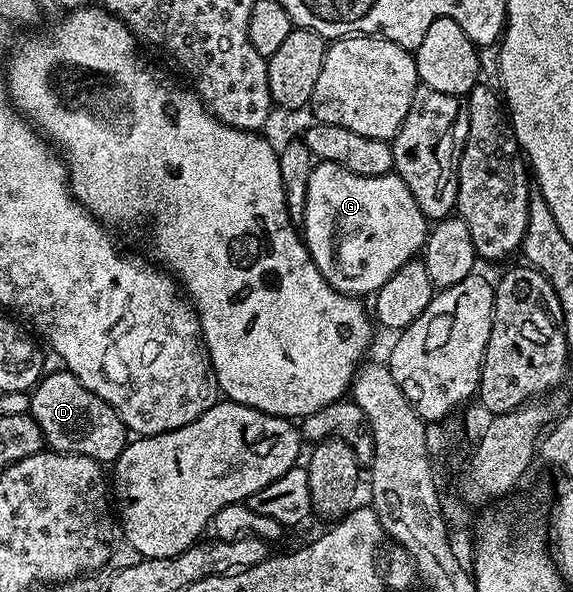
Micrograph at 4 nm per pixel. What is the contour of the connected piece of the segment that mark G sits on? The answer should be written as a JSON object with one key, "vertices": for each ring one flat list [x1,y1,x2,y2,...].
{"vertices":[[323,161,317,162,313,166,310,173,310,185,306,185,306,209,302,220,302,238,304,244,308,246,308,256,314,261,314,265,318,265,322,277,326,277,326,281,335,291,357,297,365,297,364,295,368,294,371,296,379,291,382,285,386,285,386,281,390,281,390,277,394,277,394,273,398,273,398,269,402,269,402,265,406,265,406,261,417,258,423,252,429,230,430,220,422,213,422,209,418,209,418,201,414,201,414,193,410,193,410,189,406,189,406,181,402,181,400,175,389,173,378,177,366,177,337,163,325,163]]}

